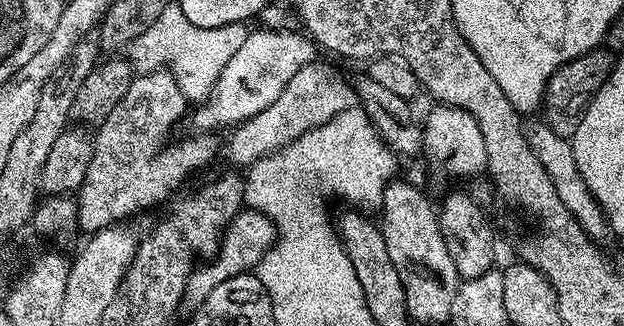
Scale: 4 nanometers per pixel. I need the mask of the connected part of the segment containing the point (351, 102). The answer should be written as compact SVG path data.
M315 60L300 68L292 80L284 87L284 92L264 108L256 116L252 116L246 122L240 122L229 131L230 139L226 142L226 154L230 157L231 167L248 168L263 154L270 154L273 150L279 150L287 146L292 140L304 136L312 128L320 128L328 124L340 112L353 110L359 105L357 93L350 90L344 83L338 82L338 78L328 67Z

